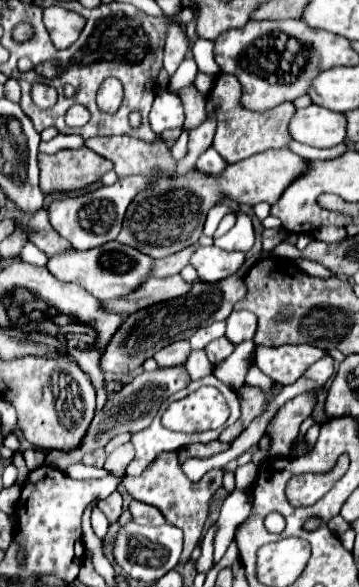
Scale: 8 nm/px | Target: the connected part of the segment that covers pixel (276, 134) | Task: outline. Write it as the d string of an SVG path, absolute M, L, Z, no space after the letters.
M217 75L215 87L207 95L207 113L215 111L217 115L217 133L213 139L213 147L227 163L241 161L267 149L281 149L291 141L291 137L287 137L287 121L291 119L291 113L295 113L295 107L291 103L277 105L267 113L251 113L247 109L239 109L239 97L241 85L231 75Z

